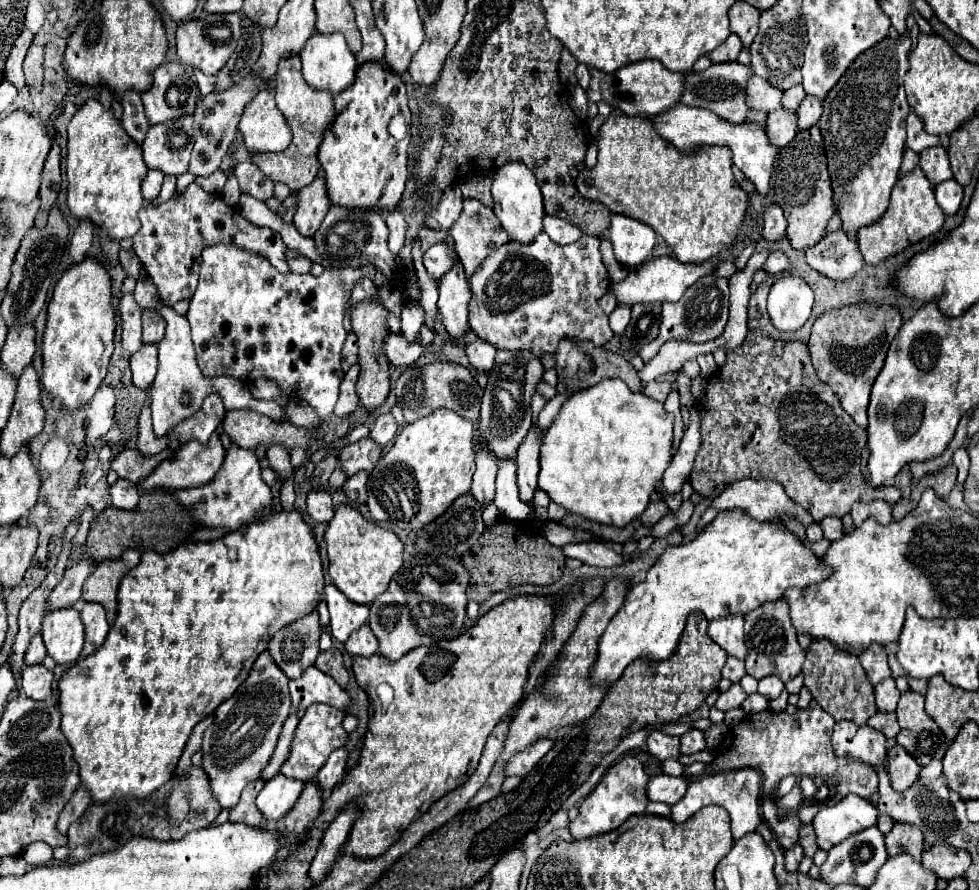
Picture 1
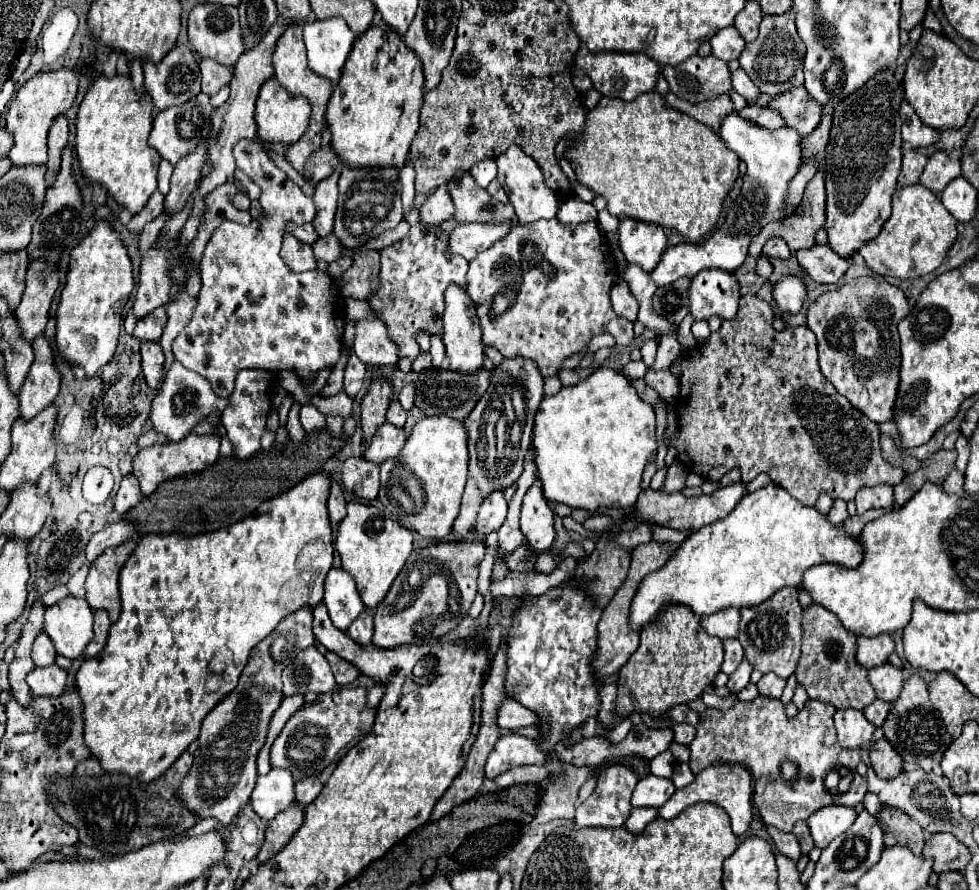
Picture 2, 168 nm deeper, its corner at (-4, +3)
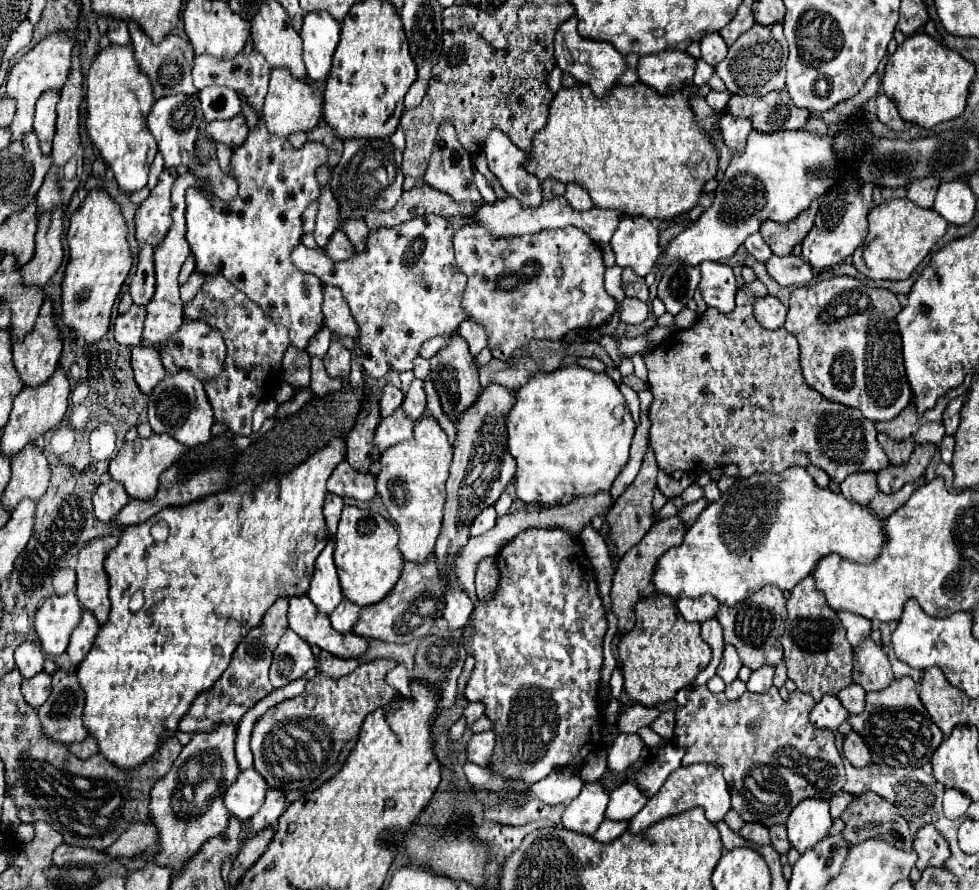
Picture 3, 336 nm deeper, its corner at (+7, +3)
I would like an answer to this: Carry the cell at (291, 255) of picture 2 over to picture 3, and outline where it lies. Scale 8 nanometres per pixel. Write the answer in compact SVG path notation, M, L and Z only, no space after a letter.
M424 215L404 221L398 227L382 227L372 229L366 241L366 249L356 253L346 261L332 261L322 249L306 249L298 245L292 251L292 261L304 273L316 275L324 285L334 285L342 291L352 317L360 329L360 351L362 351L362 367L364 371L378 379L388 371L408 371L414 367L414 359L420 353L424 341L438 335L452 335L458 325L466 319L462 307L462 293L466 287L466 275L458 269L452 247L454 229L446 217Z

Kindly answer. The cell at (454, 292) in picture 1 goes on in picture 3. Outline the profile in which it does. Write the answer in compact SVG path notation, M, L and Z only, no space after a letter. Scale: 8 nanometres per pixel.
M452 335L450 339L450 345L442 351L438 351L432 359L430 359L430 365L432 365L432 373L430 373L430 379L438 391L438 397L440 397L440 403L442 403L442 411L448 415L448 419L456 421L470 405L476 403L482 387L480 387L480 381L478 381L478 367L474 363L474 357L470 355L468 351L468 343L460 337L460 335Z

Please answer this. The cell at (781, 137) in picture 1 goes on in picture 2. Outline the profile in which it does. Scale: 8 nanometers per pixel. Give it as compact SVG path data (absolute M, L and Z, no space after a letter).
M747 105L741 111L741 117L747 117L749 121L755 121L757 125L767 127L767 129L779 129L779 127L785 125L785 119L775 109L761 107L761 105L751 105L751 107Z

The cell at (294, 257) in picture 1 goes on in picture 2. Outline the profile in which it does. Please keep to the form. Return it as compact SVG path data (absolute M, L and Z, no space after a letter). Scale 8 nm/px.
M333 233L323 237L323 239L317 239L311 245L311 249L313 249L313 255L315 255L317 261L321 259L321 261L327 261L327 263L335 261L341 255L341 243L339 243L339 239Z

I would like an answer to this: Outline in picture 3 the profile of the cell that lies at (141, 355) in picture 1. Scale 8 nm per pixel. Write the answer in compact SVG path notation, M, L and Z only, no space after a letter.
M148 345L132 347L132 369L134 369L134 379L142 393L150 393L156 387L156 383L166 375L158 351Z

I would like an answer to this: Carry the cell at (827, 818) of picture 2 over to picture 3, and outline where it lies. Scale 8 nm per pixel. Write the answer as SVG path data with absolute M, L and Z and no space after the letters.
M820 797L804 799L792 809L786 821L788 841L796 851L804 853L806 849L814 847L820 839L828 835L830 825L832 825L832 817L828 809L828 801Z

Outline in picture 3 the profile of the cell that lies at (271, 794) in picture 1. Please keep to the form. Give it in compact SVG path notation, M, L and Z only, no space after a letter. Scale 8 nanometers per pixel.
M256 769L240 771L236 781L224 793L224 807L240 821L248 821L248 817L260 809L266 791L268 787Z

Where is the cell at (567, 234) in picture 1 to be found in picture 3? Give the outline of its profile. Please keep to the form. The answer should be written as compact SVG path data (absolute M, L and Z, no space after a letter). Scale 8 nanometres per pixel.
M568 183L564 197L568 199L568 203L570 203L576 211L586 211L586 209L592 209L592 207L594 207L590 195L588 195L588 193L584 191L584 187L578 185L578 183Z

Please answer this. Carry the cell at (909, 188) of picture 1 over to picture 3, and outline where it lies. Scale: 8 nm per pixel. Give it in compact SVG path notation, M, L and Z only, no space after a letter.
M892 199L868 213L868 235L854 251L854 267L868 279L904 281L944 237L948 223L934 209L922 209L908 199Z

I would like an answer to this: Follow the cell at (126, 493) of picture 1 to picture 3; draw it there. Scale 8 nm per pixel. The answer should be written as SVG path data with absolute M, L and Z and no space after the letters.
M104 479L92 497L94 503L94 515L98 521L112 521L122 511L122 507L128 503L128 495L124 493L124 487L112 479Z

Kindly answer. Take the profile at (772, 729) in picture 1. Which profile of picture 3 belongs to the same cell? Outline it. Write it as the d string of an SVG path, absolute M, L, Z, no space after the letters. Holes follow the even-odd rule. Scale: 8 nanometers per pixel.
M692 687L688 693L688 703L684 707L676 709L676 729L674 729L674 741L680 747L686 747L686 755L682 765L692 765L692 763L714 763L724 769L724 779L728 783L730 795L732 795L732 809L744 819L744 821L754 821L762 825L774 825L774 823L784 823L788 819L788 813L806 797L824 797L828 799L832 793L840 791L844 787L844 765L842 757L834 745L834 735L828 729L818 729L810 723L808 713L816 701L812 701L812 695L802 693L802 691L792 691L788 701L784 701L778 695L776 687L770 687L768 693L750 693L746 691L740 699L730 701L726 699L724 693L710 693L706 687ZM830 763L830 791L824 791L828 787L828 781L824 777L824 769ZM758 767L770 767L772 771L772 781L764 783L762 789L772 793L772 805L764 803L750 803L746 799L746 787L744 781L748 775L754 773Z

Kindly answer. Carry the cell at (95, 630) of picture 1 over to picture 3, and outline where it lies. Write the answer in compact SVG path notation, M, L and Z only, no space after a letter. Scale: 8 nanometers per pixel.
M84 611L80 617L80 623L74 627L74 631L70 635L70 645L66 649L70 663L74 667L78 667L84 661L84 657L88 655L88 651L92 649L96 633L98 633L98 621L92 617L92 613Z

